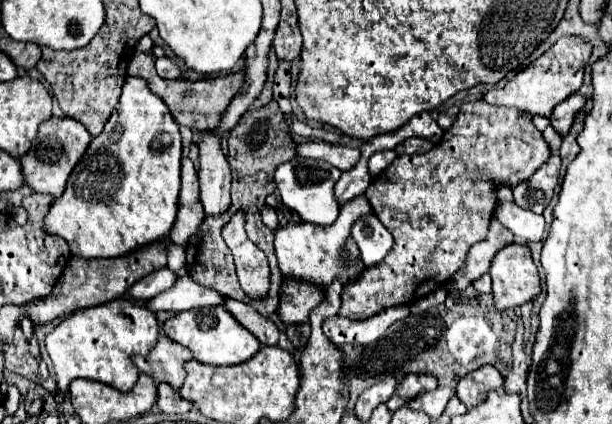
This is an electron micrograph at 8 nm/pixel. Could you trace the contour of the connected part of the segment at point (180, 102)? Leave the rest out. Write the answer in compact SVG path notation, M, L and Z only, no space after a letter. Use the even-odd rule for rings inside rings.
M136 51L130 65L128 65L128 75L142 77L148 83L148 89L158 95L170 109L174 121L178 125L190 125L196 131L212 131L224 109L228 107L230 99L236 95L240 85L244 83L244 71L236 75L226 75L226 77L216 77L216 79L204 79L204 81L172 81L172 79L162 79L156 69L154 69L154 57L148 53Z

